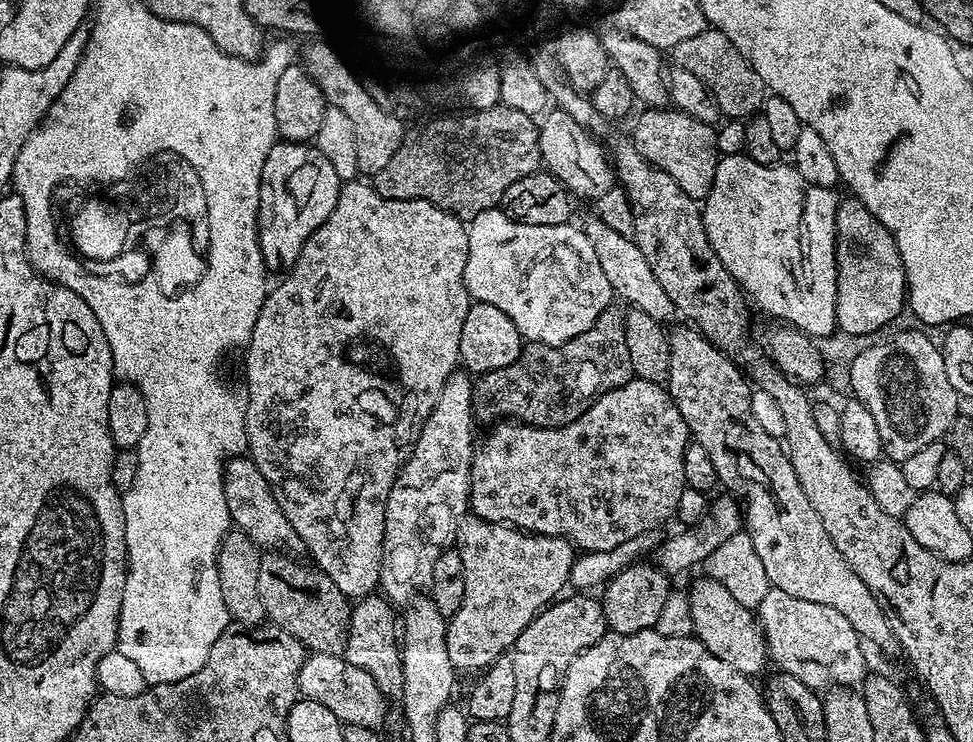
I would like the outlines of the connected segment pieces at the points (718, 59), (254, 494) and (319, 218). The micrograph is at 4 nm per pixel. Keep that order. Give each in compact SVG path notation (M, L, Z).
M705 30L702 34L690 38L687 42L678 42L678 46L671 49L675 67L682 70L690 70L694 78L698 78L708 87L708 95L716 102L717 109L725 112L725 117L743 121L751 118L761 111L766 99L764 80L758 78L754 66L746 62L746 58L726 38L726 34L715 30Z
M233 457L225 463L223 493L226 494L227 510L231 514L232 524L247 534L257 547L292 556L298 556L298 553L305 551L304 543L283 514L269 483L249 457Z
M277 142L272 145L262 166L256 223L264 267L269 273L284 274L297 267L300 256L306 252L322 222L330 218L341 187L334 166L330 166L311 143Z

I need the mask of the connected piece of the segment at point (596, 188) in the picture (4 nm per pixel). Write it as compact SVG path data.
M549 111L543 120L539 125L540 159L543 167L551 172L573 197L607 197L608 191L614 186L614 168L605 145L565 112Z

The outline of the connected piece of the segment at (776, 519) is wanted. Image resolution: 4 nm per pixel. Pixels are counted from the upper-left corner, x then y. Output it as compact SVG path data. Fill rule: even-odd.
M692 326L683 327L671 329L668 337L670 370L666 387L686 422L691 439L701 444L706 449L706 454L710 454L717 481L721 485L725 484L729 488L725 489L733 497L746 502L743 509L744 528L752 536L754 550L757 551L762 566L766 566L769 585L778 590L786 590L786 594L794 594L794 598L818 602L818 606L830 606L838 610L838 614L844 615L850 621L850 626L854 626L856 633L869 645L872 643L874 647L881 648L888 656L899 653L901 647L892 632L889 613L876 600L870 586L866 586L866 582L862 582L862 578L854 574L850 562L846 562L846 558L838 554L838 546L830 542L830 534L826 534L822 518L818 518L814 506L810 506L810 498L806 498L802 491L798 474L794 474L794 466L789 462L788 453L782 447L781 441L766 434L766 430L762 430L762 426L758 426L757 420L752 416L753 389L745 373L735 363L732 365L728 361L731 359L721 349L715 348L705 338L703 331Z

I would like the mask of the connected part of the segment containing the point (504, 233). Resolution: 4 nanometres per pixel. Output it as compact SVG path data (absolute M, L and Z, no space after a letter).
M499 207L471 217L467 225L468 253L464 271L469 297L482 304L498 306L498 310L518 326L521 337L534 344L565 344L590 330L598 317L609 311L611 304L608 303L614 300L614 293L583 227L574 225L572 222L558 226L523 224L511 220Z

